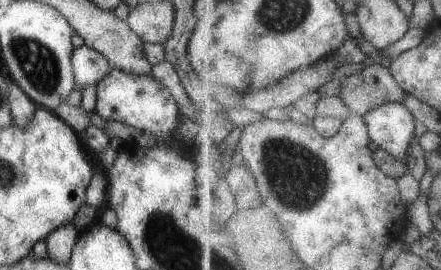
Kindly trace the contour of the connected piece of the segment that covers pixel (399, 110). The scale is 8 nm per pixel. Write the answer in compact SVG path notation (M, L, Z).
M403 102L387 103L365 115L374 142L407 162L411 154L411 142L417 136L416 114Z

